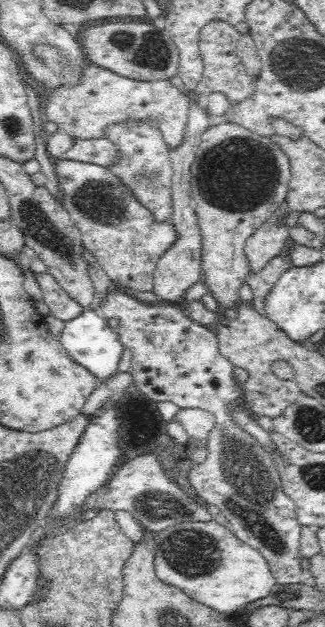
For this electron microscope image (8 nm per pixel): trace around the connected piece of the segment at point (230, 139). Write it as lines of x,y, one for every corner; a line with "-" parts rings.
215,120
199,137
194,153
195,159
189,169
189,189
196,224
201,233
200,267
201,282
209,289
208,305
217,319
232,314
240,303
238,290
250,279
248,265
244,258
243,245
249,235
269,221
281,208
289,179
289,160
279,146
269,137
259,136
239,125

